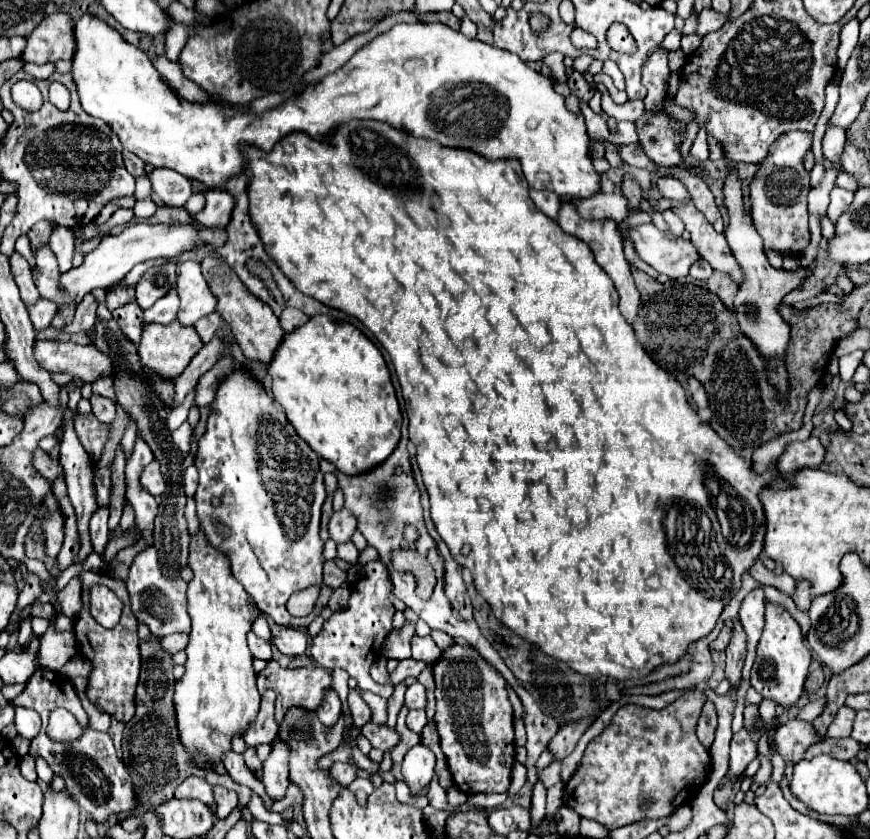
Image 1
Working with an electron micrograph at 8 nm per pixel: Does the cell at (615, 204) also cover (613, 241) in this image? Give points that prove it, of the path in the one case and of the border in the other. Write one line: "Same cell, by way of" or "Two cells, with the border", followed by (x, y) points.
Two cells, with the border (562, 202), (572, 201), (574, 202), (574, 204), (577, 204), (581, 217), (584, 217), (586, 220), (592, 218), (602, 220), (614, 219), (619, 224)

